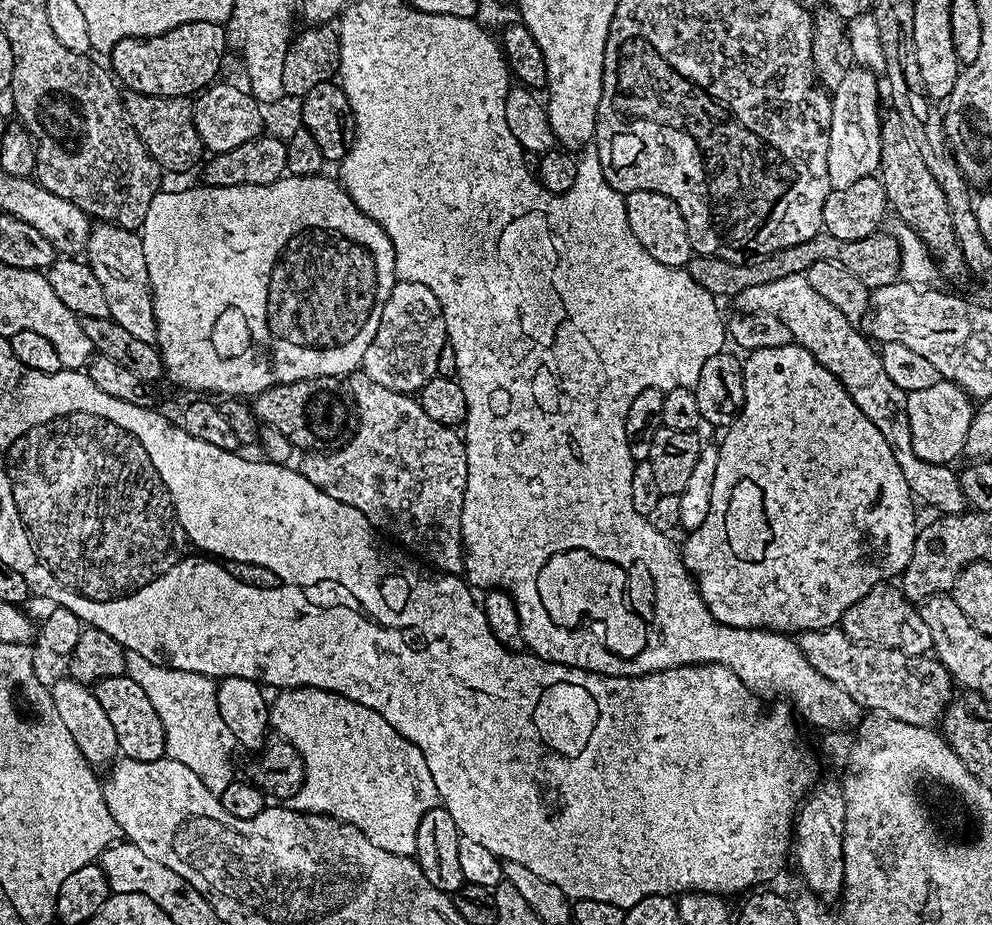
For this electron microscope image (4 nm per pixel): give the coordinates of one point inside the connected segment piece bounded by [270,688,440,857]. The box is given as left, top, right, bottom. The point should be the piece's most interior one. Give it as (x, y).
(357, 768)

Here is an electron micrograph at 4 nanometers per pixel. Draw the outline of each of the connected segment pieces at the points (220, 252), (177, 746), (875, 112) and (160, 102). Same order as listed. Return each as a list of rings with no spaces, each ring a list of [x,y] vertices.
[[[324,174],[285,175],[266,186],[197,186],[185,193],[157,192],[146,210],[142,235],[156,315],[156,344],[169,381],[172,379],[184,388],[197,388],[200,394],[225,392],[228,396],[240,396],[243,392],[255,394],[275,384],[289,384],[315,376],[344,378],[363,365],[366,346],[370,346],[378,330],[378,318],[382,318],[382,306],[386,306],[386,298],[390,298],[390,290],[396,285],[394,248],[382,228],[354,206],[343,187],[335,179],[327,180],[326,177]]]
[[[130,651],[124,654],[124,671],[131,680],[138,682],[138,686],[142,686],[142,690],[146,690],[146,698],[150,698],[154,710],[158,710],[158,718],[162,718],[167,759],[182,762],[182,766],[194,770],[194,774],[202,778],[202,786],[206,786],[206,790],[217,794],[226,790],[234,779],[232,748],[237,747],[237,742],[230,730],[226,730],[222,714],[218,714],[217,681],[197,672],[155,664],[142,658],[142,654]]]
[[[853,70],[846,74],[846,78],[842,78],[842,86],[838,86],[832,93],[832,121],[830,122],[830,146],[828,147],[828,173],[830,174],[830,182],[833,189],[851,186],[859,179],[875,177],[880,170],[880,121],[882,119],[882,111],[880,112],[880,92],[882,96],[882,88],[876,85],[878,80],[877,73],[867,70]]]
[[[125,89],[121,100],[135,133],[158,162],[161,171],[190,171],[201,163],[200,158],[206,149],[193,124],[193,101],[189,97],[148,95]]]

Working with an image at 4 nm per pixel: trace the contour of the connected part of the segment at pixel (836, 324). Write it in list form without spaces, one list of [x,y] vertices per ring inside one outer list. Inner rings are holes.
[[[807,275],[778,278],[778,282],[766,282],[766,286],[750,286],[735,296],[734,304],[737,313],[774,314],[778,322],[783,322],[790,329],[793,341],[810,350],[810,354],[814,354],[814,358],[822,362],[822,366],[826,366],[834,378],[838,378],[846,394],[850,394],[854,406],[858,406],[858,410],[862,410],[862,414],[874,422],[882,438],[886,438],[886,446],[890,446],[890,454],[894,454],[894,462],[898,462],[898,470],[902,470],[906,486],[910,486],[913,497],[921,505],[929,504],[943,515],[960,515],[967,509],[957,469],[946,464],[931,464],[914,454],[914,438],[910,434],[910,418],[906,414],[908,393],[894,386],[892,379],[886,375],[873,341],[867,335],[864,337],[856,329],[859,327],[848,320],[838,306],[830,306],[822,294],[816,293]]]

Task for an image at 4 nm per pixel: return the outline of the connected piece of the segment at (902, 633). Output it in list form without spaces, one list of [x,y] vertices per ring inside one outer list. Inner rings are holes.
[[[885,582],[874,586],[865,596],[858,598],[858,602],[854,602],[854,606],[850,606],[850,610],[846,610],[846,614],[840,619],[839,627],[843,628],[845,634],[856,641],[857,644],[865,646],[875,646],[877,648],[899,648],[908,656],[923,656],[926,648],[922,645],[931,645],[930,629],[926,626],[920,617],[920,609],[911,600],[904,597],[903,591],[899,587],[895,588],[895,583]]]

